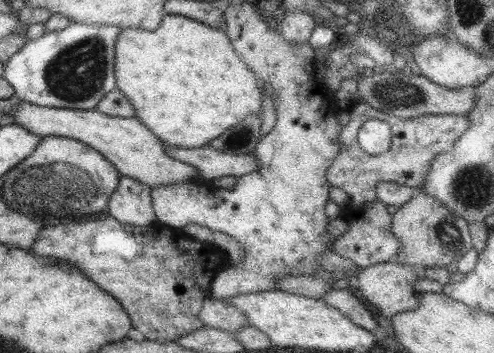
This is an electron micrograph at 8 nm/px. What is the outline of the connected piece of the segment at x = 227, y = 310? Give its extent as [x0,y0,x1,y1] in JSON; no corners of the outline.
[197,296,246,332]

